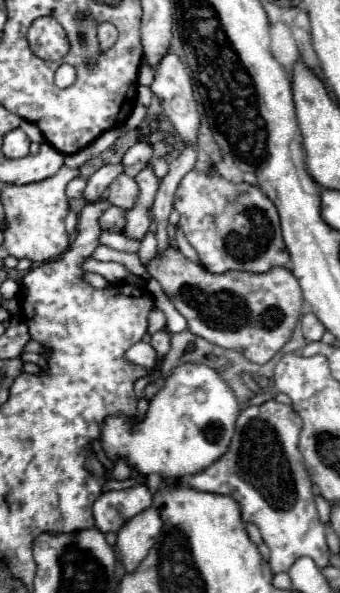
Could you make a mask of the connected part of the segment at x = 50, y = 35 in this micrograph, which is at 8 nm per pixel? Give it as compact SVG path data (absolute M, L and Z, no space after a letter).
M44 16L33 21L27 40L32 52L46 61L60 61L68 51L66 33L54 17Z

